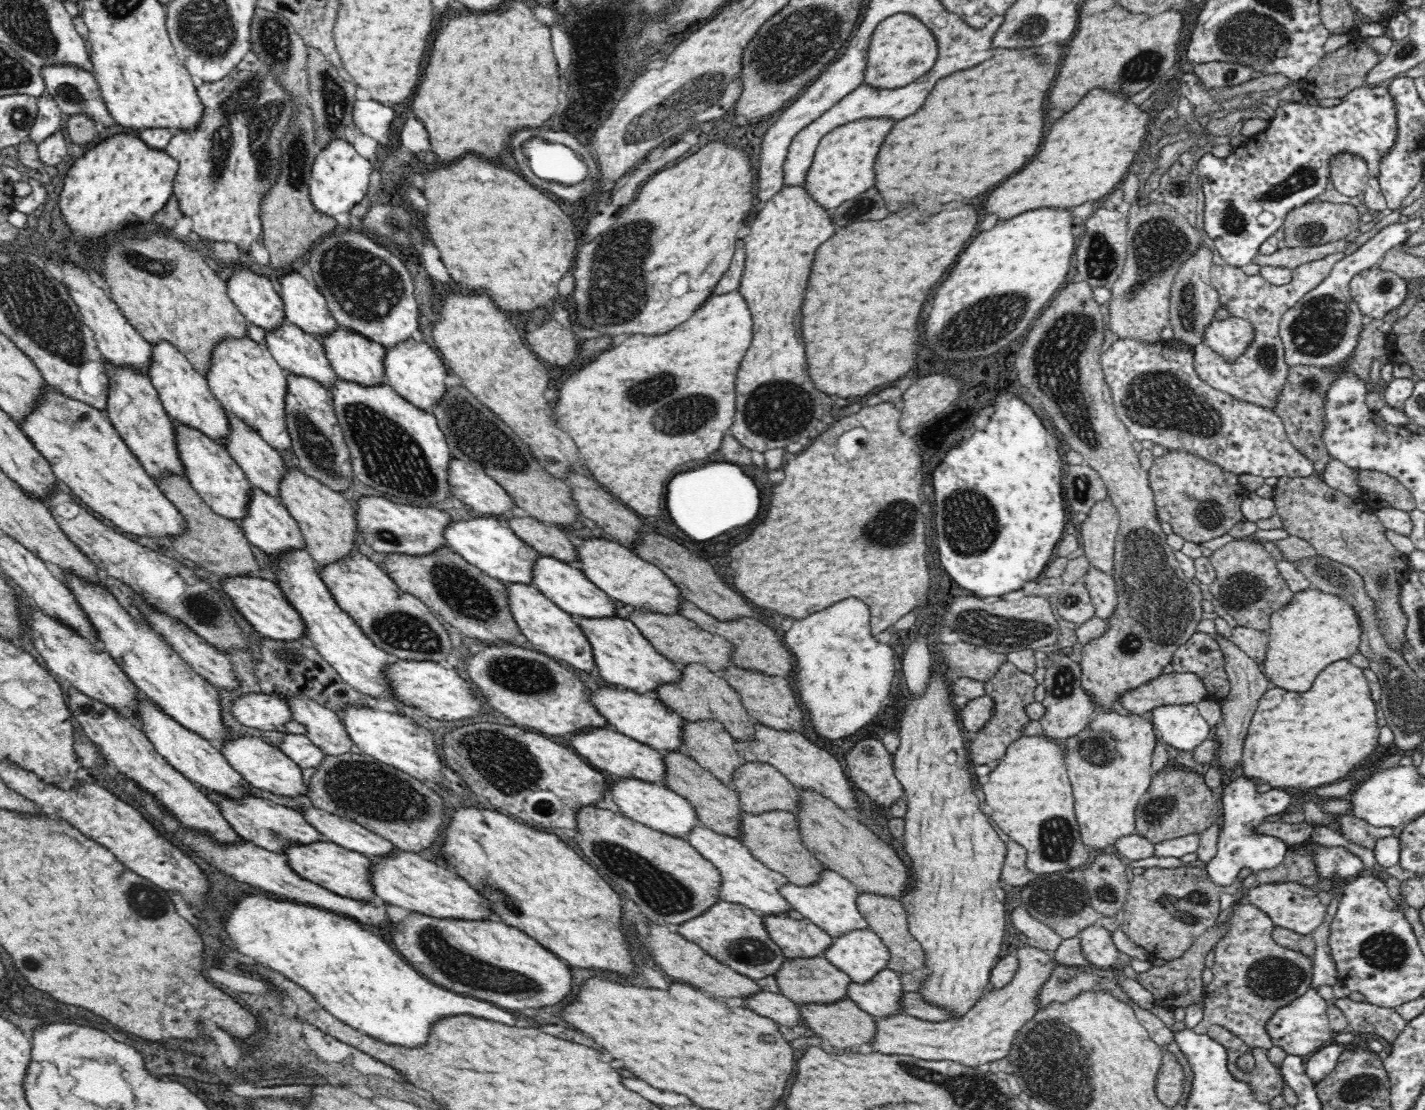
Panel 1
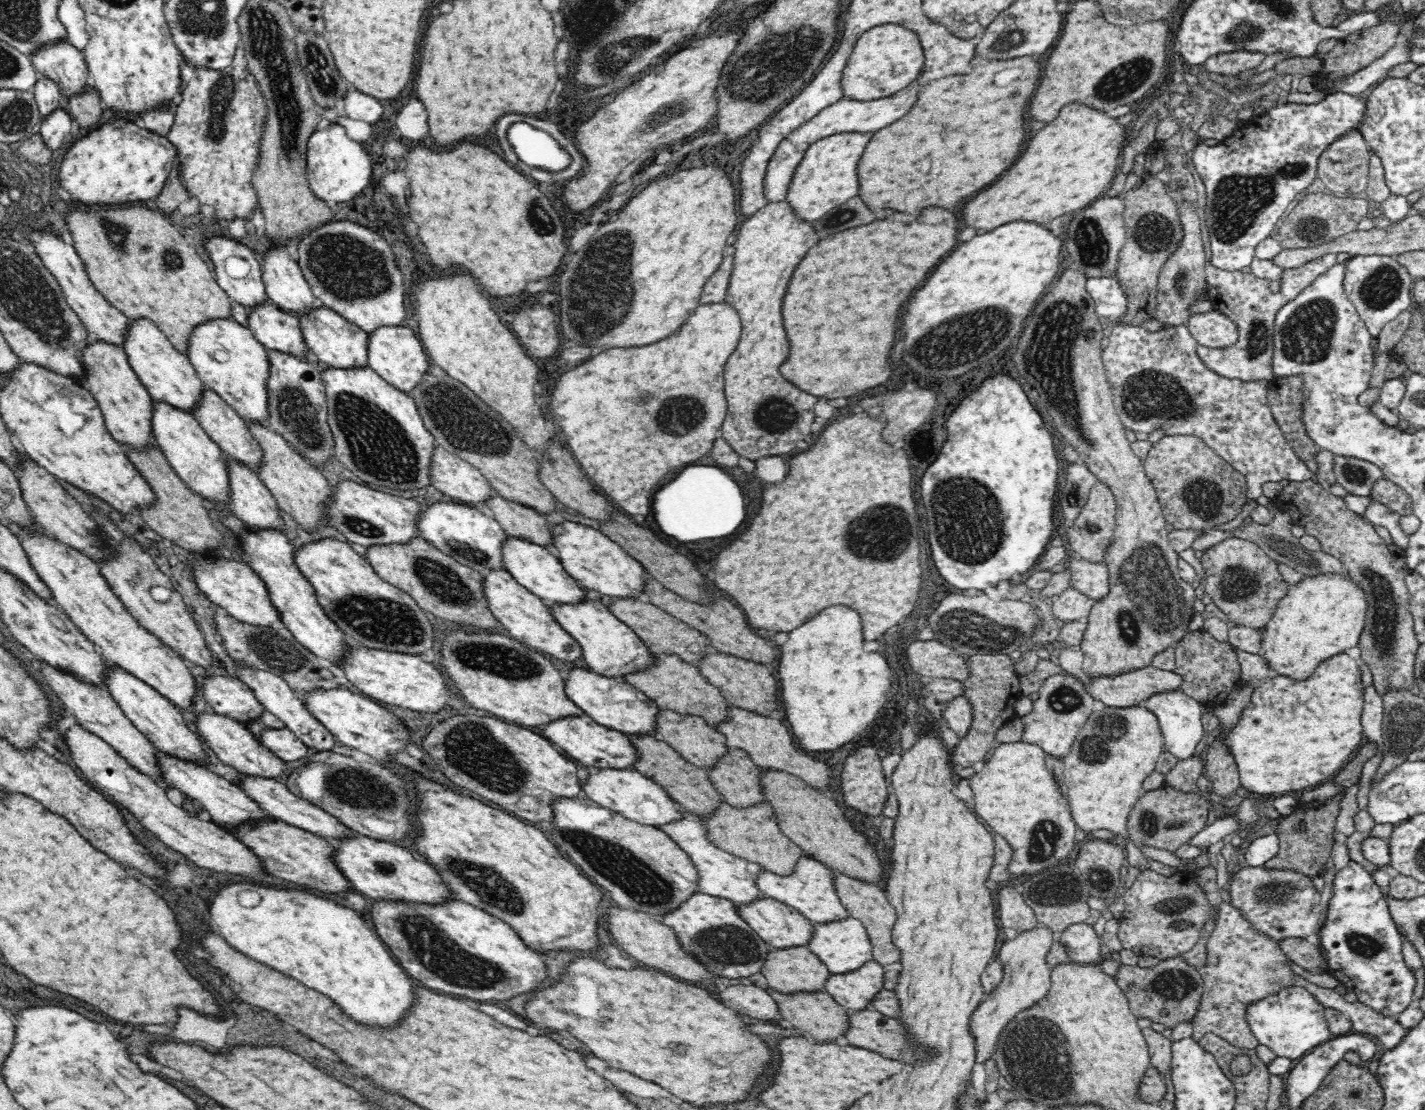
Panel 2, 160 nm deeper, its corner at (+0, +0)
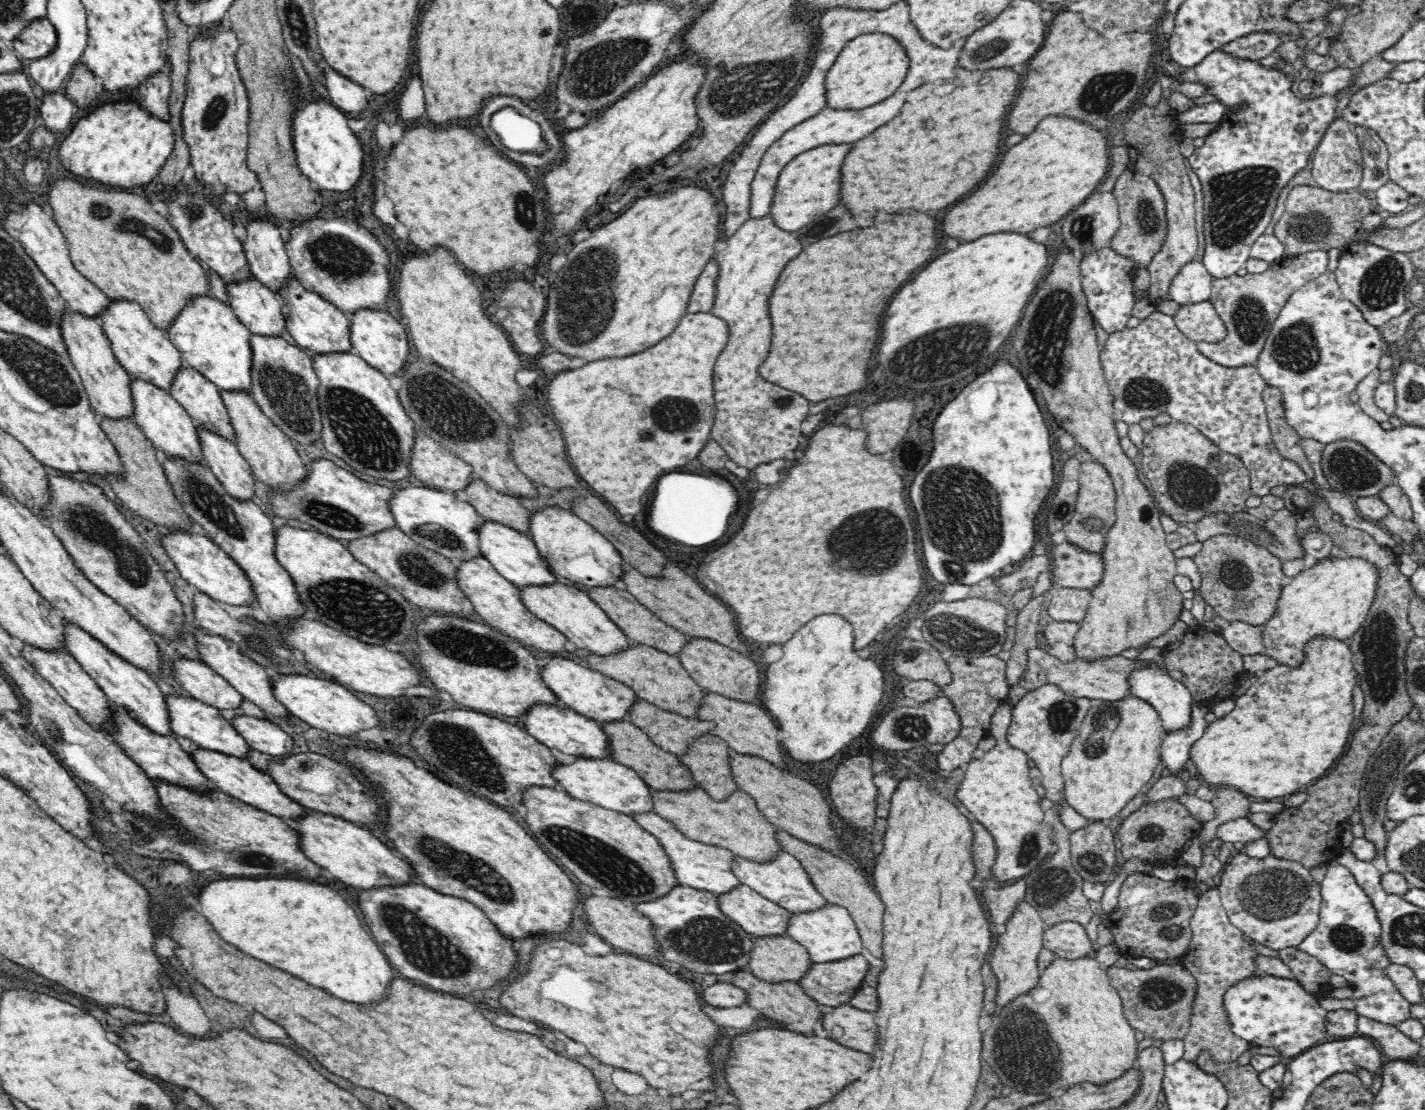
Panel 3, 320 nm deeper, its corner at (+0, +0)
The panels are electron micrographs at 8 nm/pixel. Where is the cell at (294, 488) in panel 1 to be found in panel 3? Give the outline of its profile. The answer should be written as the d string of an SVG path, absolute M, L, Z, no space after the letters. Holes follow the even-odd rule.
M220 388L218 393L234 427L233 441L255 477L271 488L294 488L306 476L306 465L296 451L296 444L262 412L252 392Z

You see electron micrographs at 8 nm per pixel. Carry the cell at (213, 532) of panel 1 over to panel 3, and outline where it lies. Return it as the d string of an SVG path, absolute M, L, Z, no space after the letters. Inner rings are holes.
M98 416L100 427L112 441L124 470L120 474L106 474L106 478L116 493L116 496L128 505L128 509L135 514L148 519L156 524L168 526L169 530L188 529L192 531L192 520L182 511L170 485L168 479L162 471L162 465L158 457L158 450L150 439L139 430L138 425L130 416L122 418L107 418L107 416Z

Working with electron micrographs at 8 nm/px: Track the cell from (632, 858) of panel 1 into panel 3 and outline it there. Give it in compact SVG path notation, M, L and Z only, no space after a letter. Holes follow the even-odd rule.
M528 786L522 792L520 804L525 808L524 822L528 826L527 832L530 836L539 846L542 844L542 848L546 848L546 852L550 852L558 860L558 865L564 866L566 872L572 872L578 882L589 886L592 894L619 898L633 904L664 896L672 890L672 884L679 885L664 848L656 837L640 827L632 816L576 800L560 788L547 786Z

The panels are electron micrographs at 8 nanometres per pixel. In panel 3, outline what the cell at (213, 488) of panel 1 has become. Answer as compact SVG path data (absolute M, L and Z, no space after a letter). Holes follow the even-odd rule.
M128 371L127 374L129 374L129 378L131 378L130 393L132 393L132 403L134 403L134 414L132 414L132 418L138 425L139 430L146 435L147 439L151 440L158 452L161 453L161 455L167 454L167 456L177 457L190 462L200 462L200 460L204 461L200 440L198 440L198 433L196 433L196 425L190 414L188 414L188 411L178 403L165 388L160 388L159 386L142 379L134 379Z

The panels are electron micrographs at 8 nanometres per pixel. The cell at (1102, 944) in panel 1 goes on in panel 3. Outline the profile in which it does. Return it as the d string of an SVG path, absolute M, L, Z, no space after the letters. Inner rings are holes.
M1076 921L1048 925L1042 936L1042 946L1057 957L1068 960L1094 955L1096 949L1095 944L1088 939L1084 927Z

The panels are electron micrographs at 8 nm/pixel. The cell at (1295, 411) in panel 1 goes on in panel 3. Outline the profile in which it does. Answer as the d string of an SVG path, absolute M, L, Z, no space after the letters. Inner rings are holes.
M1267 386L1262 392L1262 398L1266 405L1270 436L1278 455L1282 459L1296 463L1304 471L1307 478L1314 479L1314 471L1312 471L1312 467L1310 467L1310 463L1308 463L1308 459L1302 450L1302 445L1300 445L1301 436L1286 423L1280 389Z

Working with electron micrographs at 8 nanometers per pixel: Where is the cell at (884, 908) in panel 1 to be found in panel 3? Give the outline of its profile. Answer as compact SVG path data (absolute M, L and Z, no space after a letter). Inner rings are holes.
M775 827L774 837L778 841L782 851L794 856L804 871L808 873L814 889L824 897L830 904L838 904L848 909L850 917L858 929L858 934L862 939L863 945L870 950L876 958L882 958L882 924L884 914L884 904L880 902L880 897L876 894L874 888L863 878L859 869L856 869L851 863L845 861L830 851L826 851L814 844L804 842L788 832Z

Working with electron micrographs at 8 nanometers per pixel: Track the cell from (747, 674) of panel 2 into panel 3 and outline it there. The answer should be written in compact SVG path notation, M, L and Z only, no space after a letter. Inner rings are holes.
M688 636L680 652L676 652L676 657L680 659L688 675L703 689L726 695L728 698L758 704L762 708L763 705L760 704L760 696L758 696L762 678L760 678L758 666L749 655L739 653L709 638Z

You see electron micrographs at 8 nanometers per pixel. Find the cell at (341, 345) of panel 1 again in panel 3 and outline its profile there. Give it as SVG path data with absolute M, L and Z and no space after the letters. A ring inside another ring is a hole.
M294 276L275 291L282 301L285 330L294 338L295 344L311 354L328 354L328 352L352 352L350 345L349 315L334 307L334 304L324 301L316 291L304 288Z

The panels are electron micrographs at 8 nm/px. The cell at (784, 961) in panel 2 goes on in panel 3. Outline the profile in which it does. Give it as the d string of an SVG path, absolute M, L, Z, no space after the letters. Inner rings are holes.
M788 935L753 936L748 967L754 976L768 982L800 980L812 964L808 951Z

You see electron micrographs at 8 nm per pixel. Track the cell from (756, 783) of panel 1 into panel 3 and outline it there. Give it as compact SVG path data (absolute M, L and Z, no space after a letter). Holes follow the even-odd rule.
M705 733L692 740L687 752L676 756L691 772L696 787L714 800L726 800L738 790L728 763L730 750L724 740Z

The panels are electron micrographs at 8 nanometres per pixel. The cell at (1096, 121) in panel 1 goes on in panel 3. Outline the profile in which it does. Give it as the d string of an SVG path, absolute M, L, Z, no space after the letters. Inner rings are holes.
M1048 116L1038 124L1038 128L1024 138L1020 144L1010 148L1002 160L996 164L994 172L980 184L968 198L952 206L942 220L942 232L950 238L960 238L964 242L976 240L984 234L994 232L1032 232L1042 226L1050 226L1066 216L1078 204L1084 202L1105 180L1110 162L1110 136L1098 130L1092 130L1090 124Z

